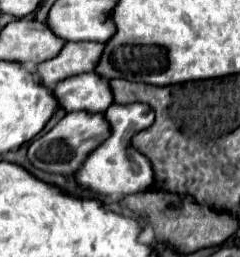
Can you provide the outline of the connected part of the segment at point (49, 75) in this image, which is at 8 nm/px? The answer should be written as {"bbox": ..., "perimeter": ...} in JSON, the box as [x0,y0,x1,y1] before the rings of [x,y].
{"bbox":[34,43,102,89],"perimeter":[[[66,43],[56,57],[40,63],[34,75],[44,87],[52,89],[58,81],[64,81],[66,77],[94,71],[100,55],[102,43]]]}

